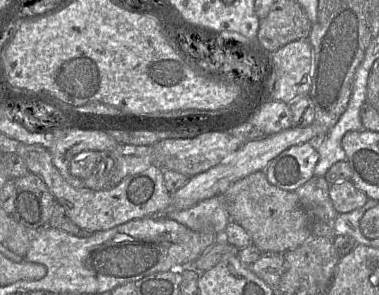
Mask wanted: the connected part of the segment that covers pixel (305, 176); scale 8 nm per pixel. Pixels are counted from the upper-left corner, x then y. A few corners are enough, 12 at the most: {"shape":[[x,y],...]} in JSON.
{"shape":[[316,143],[291,146],[272,159],[271,184],[294,192],[314,176]]}

